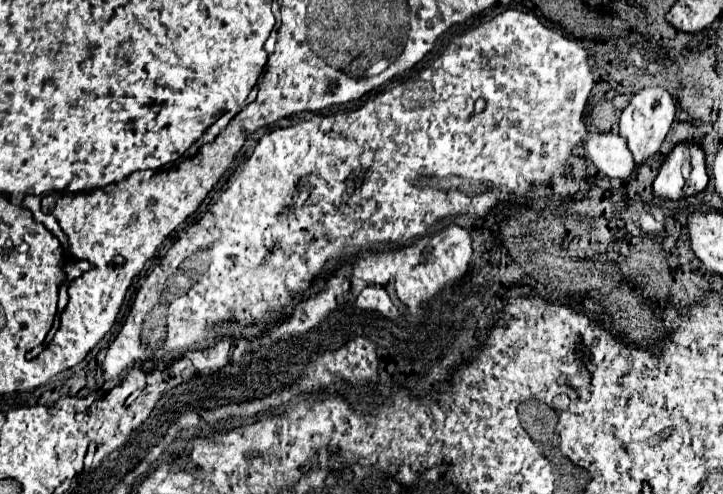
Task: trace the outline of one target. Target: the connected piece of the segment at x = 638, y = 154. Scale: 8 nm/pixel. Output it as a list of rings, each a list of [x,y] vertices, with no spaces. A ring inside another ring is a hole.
[[[653,86],[653,88],[643,88],[633,94],[631,102],[621,112],[619,134],[627,140],[627,146],[629,146],[633,160],[637,164],[645,162],[647,158],[651,158],[659,150],[659,146],[663,144],[663,140],[671,128],[673,118],[675,118],[675,102],[665,88]]]

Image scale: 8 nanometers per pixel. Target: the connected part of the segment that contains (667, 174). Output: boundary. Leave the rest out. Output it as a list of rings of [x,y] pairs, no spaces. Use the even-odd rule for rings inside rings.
[[[679,142],[673,146],[673,150],[667,154],[665,162],[659,168],[659,174],[653,182],[655,196],[665,196],[671,200],[677,200],[681,196],[693,196],[697,192],[703,192],[707,188],[707,170],[705,170],[705,152],[697,142]]]

